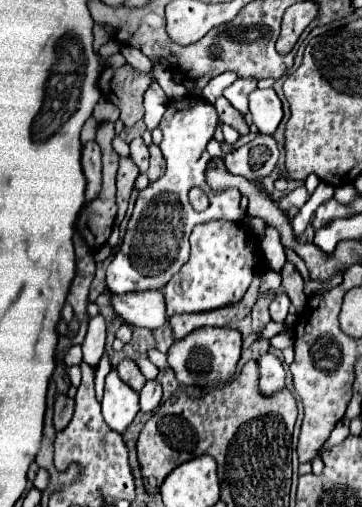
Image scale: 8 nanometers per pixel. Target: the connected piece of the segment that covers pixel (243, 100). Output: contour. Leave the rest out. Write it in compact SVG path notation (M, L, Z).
M237 78L231 86L227 86L227 90L223 92L223 96L231 102L231 106L235 110L239 110L241 114L247 114L249 112L247 110L247 96L249 96L249 92L253 88L257 88L257 80L255 78L249 78L249 80Z

